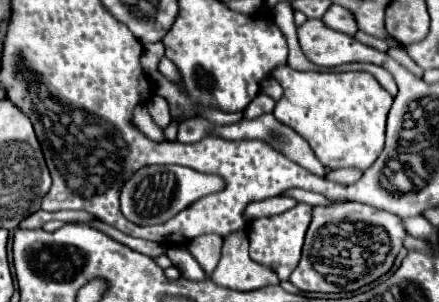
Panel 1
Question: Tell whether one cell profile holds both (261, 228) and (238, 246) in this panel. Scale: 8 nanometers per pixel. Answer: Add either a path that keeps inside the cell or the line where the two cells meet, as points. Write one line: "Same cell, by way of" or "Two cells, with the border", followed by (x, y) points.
Two cells, with the border (245, 228), (247, 230), (247, 236), (249, 237), (249, 256), (257, 264), (262, 264), (264, 267), (270, 268), (272, 271), (275, 271), (280, 281)

